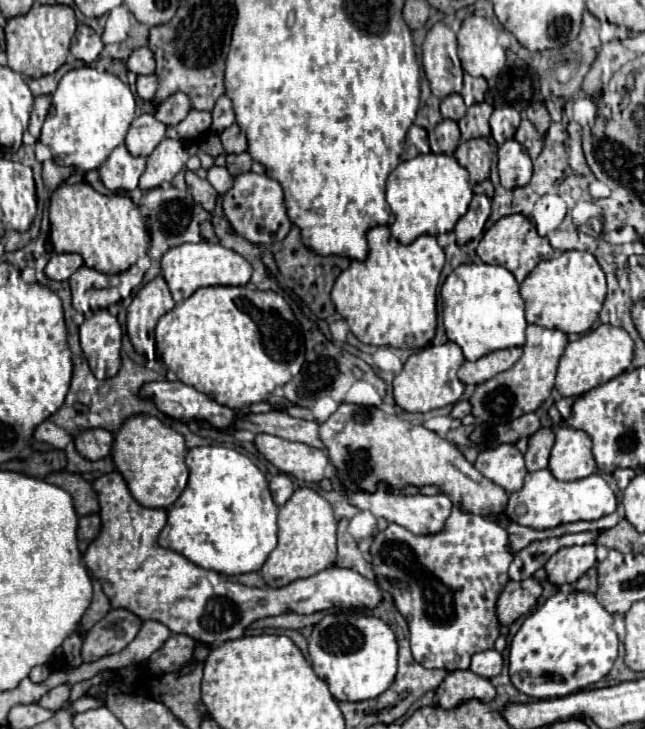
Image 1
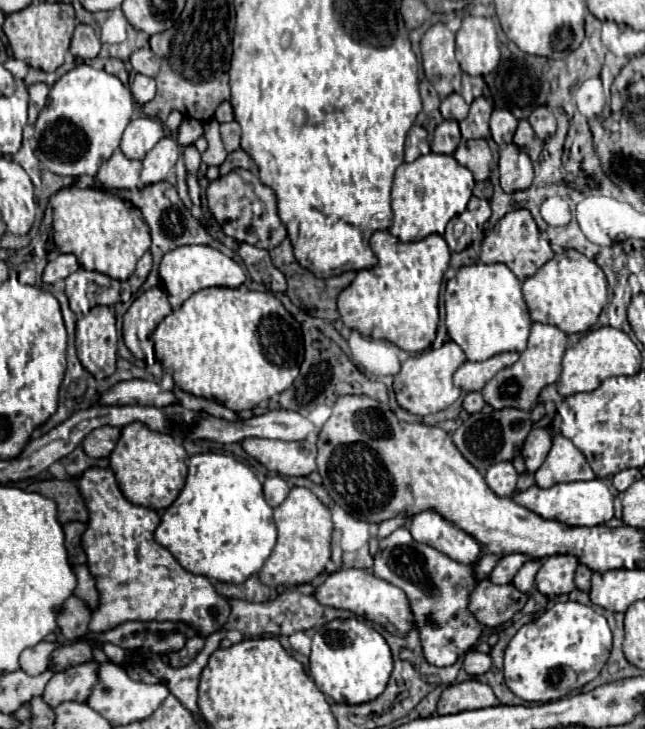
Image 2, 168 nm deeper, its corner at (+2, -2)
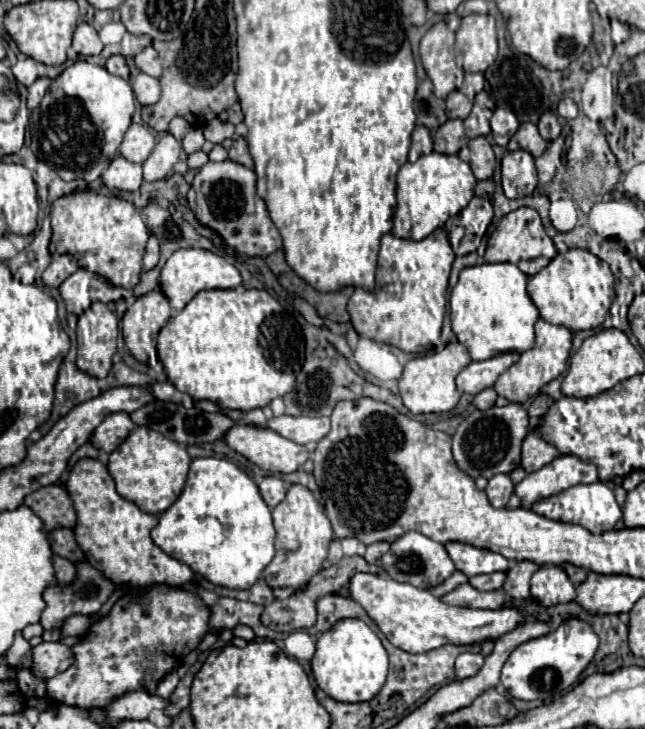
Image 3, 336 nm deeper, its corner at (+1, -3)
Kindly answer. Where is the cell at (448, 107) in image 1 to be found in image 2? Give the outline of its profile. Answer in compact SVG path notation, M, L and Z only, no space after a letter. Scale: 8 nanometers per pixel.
M451 93L449 97L445 97L441 101L441 115L443 119L453 119L453 121L461 121L467 117L469 105L463 101L463 97L459 93Z

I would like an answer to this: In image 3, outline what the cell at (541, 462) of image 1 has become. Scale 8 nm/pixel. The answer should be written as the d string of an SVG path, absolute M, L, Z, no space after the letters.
M530 432L524 440L524 444L522 444L522 462L520 462L520 466L526 472L536 472L542 466L550 464L558 456L560 456L560 452L552 444L544 442L540 434Z

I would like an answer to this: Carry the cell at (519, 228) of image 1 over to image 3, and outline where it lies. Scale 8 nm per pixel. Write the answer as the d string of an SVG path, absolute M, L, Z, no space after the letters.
M518 208L506 214L496 226L494 234L488 240L484 260L486 262L510 262L510 264L516 264L524 274L532 276L540 272L542 268L546 268L554 256L556 256L556 246L552 238L546 234L538 212L534 208Z

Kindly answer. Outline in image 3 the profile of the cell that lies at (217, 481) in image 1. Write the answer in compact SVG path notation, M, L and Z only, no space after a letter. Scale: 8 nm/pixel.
M194 458L190 464L188 480L178 500L158 516L158 524L152 530L152 540L172 558L188 564L196 574L208 582L224 588L246 590L260 576L262 570L274 558L274 526L270 508L260 496L254 480L242 472L236 464L224 458Z

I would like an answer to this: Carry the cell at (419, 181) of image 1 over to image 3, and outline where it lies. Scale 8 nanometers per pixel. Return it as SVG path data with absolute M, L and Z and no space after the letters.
M428 154L420 156L416 162L406 162L398 172L396 186L396 212L394 212L394 228L392 234L408 240L422 240L436 228L442 228L448 218L456 216L466 208L470 198L474 196L476 178L468 166L468 162L458 156L448 154Z

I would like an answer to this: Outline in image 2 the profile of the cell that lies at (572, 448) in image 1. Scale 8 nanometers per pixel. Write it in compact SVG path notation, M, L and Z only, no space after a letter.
M555 433L551 453L547 461L537 469L535 483L539 487L551 487L553 483L567 483L567 481L587 481L595 479L585 455L563 435Z

